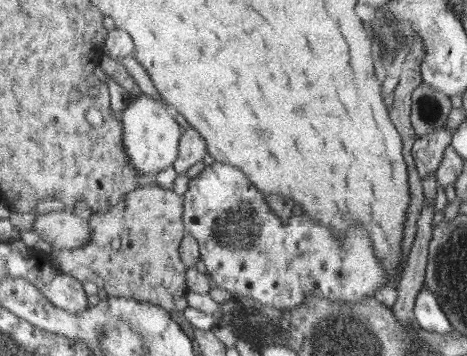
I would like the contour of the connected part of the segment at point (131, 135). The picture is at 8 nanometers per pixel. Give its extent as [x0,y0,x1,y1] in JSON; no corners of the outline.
[122,93,183,175]

